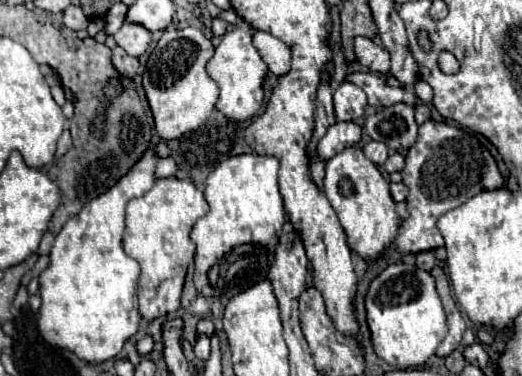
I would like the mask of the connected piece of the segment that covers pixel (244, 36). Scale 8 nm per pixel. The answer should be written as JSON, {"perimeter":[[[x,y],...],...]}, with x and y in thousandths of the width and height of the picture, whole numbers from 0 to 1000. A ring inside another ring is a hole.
{"perimeter":[[[458,56],[443,82],[427,93],[427,109],[416,120],[412,146],[397,168],[397,189],[416,215],[420,242],[423,242],[412,285],[427,306],[450,322],[481,316],[496,295],[508,258],[508,215],[515,199],[515,178],[500,157],[496,136],[489,130],[485,93],[489,93],[489,77],[477,61]]]}

